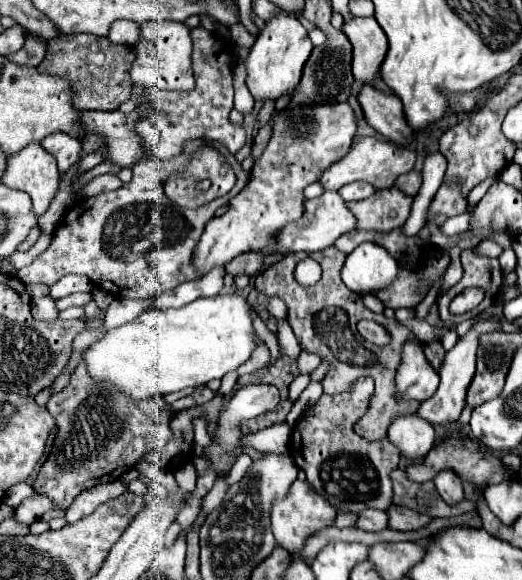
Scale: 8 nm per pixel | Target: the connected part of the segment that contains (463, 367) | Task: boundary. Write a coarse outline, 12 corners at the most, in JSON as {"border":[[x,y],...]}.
{"border":[[500,318],[478,320],[446,352],[440,386],[418,408],[430,424],[454,424],[466,388],[482,334]]}

